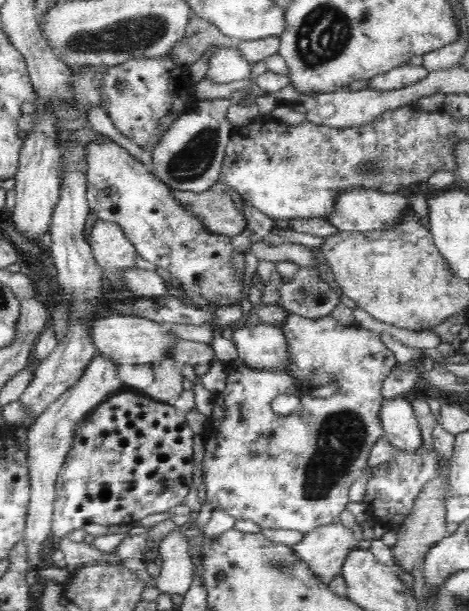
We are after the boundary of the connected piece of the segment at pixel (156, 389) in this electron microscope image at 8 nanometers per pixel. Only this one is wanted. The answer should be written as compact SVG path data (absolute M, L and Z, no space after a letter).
M167 358L166 361L151 365L155 372L154 382L141 394L151 397L154 401L170 404L175 402L183 392L183 376L174 368L173 359Z

